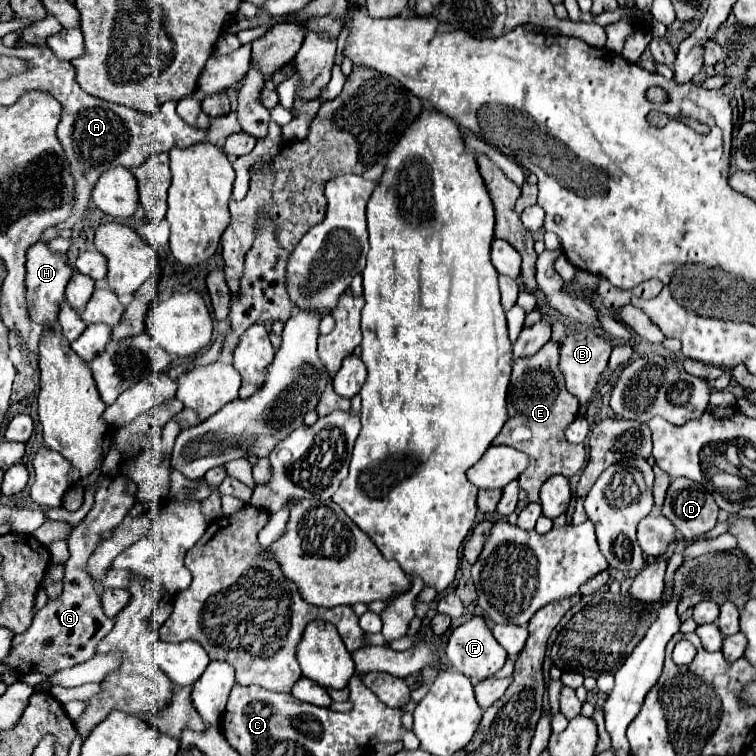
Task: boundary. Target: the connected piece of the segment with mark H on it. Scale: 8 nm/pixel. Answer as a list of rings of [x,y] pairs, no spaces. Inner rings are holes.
[[[36,242],[28,248],[26,254],[26,304],[28,304],[28,316],[34,324],[40,324],[42,328],[54,328],[58,330],[58,312],[60,304],[64,302],[64,290],[70,282],[74,270],[68,264],[66,254],[52,252],[44,242]]]

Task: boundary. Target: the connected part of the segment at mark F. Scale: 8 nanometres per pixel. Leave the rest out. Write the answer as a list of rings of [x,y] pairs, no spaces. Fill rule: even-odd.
[[[476,616],[472,620],[464,622],[462,626],[458,626],[456,630],[452,630],[452,634],[448,638],[448,646],[446,646],[448,664],[454,670],[466,674],[468,678],[472,678],[476,682],[480,682],[480,680],[492,676],[494,672],[498,672],[504,666],[506,656],[508,656],[506,650],[496,642],[496,638],[492,636],[492,630],[486,626],[482,616]]]

